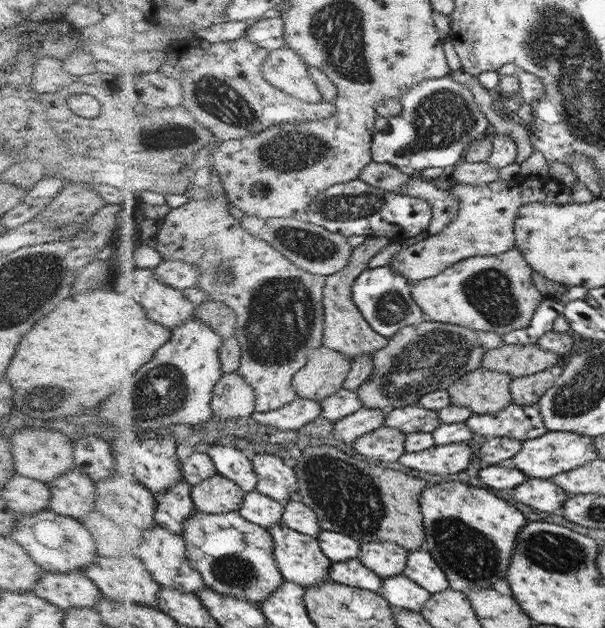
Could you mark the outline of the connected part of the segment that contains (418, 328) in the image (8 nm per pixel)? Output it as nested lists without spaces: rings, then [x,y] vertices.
[[[422,322],[400,329],[384,348],[372,354],[373,370],[370,379],[358,389],[365,407],[395,410],[415,405],[422,396],[446,390],[468,372],[482,365],[486,352],[505,344],[503,334],[476,331],[461,325]]]

